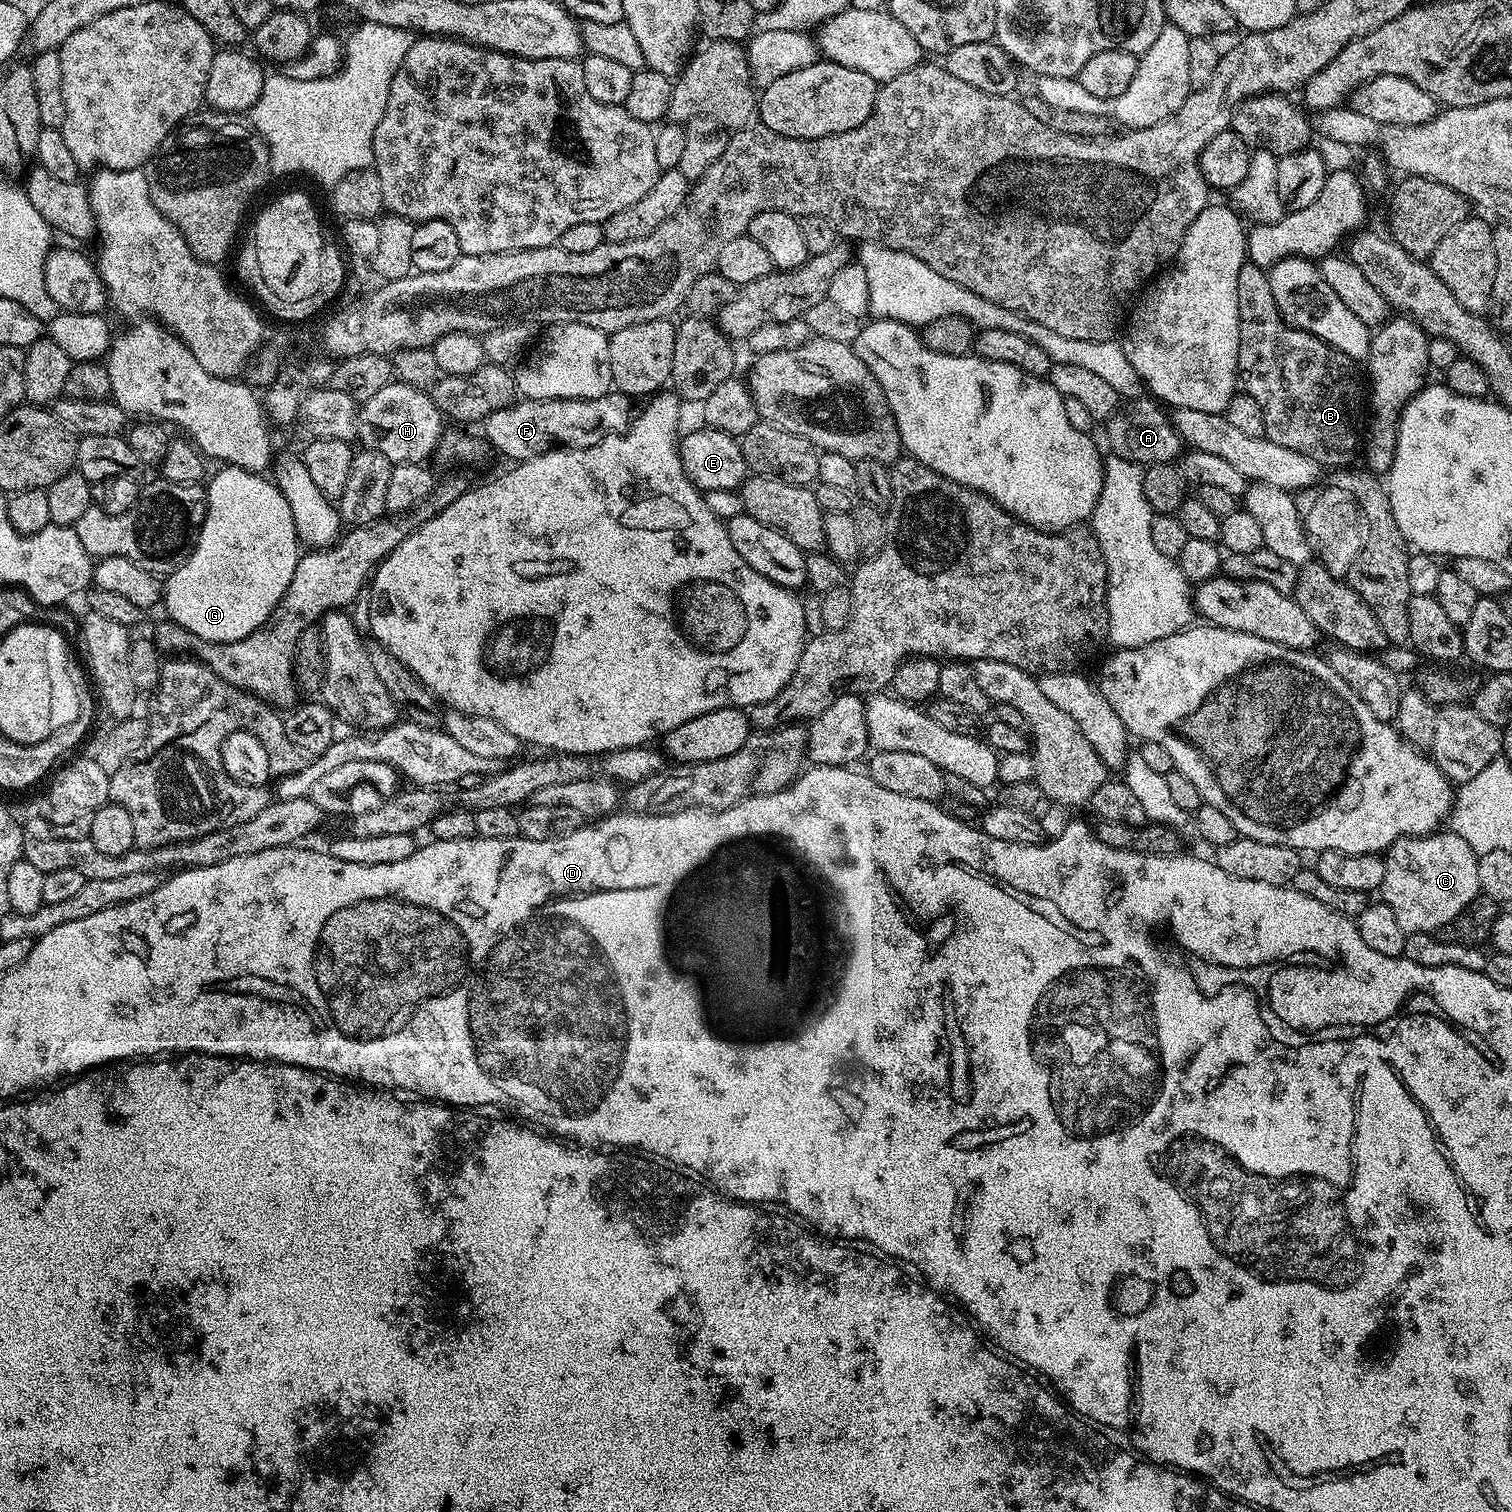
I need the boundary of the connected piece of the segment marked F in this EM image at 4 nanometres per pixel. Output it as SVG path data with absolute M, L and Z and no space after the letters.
M615 390L609 391L608 395L603 396L602 398L590 398L589 400L530 400L527 398L521 399L519 402L513 403L511 407L494 410L492 414L486 417L482 421L482 428L484 428L484 432L482 431L482 436L485 441L493 449L496 448L501 452L504 456L509 456L509 461L519 462L522 460L529 460L530 458L534 458L535 456L540 456L544 452L550 452L553 448L589 448L590 446L594 446L598 442L602 442L609 436L609 434L623 434L628 431L629 423L634 415L634 407L632 408L633 401L629 399L629 397L625 396L623 392L617 392Z

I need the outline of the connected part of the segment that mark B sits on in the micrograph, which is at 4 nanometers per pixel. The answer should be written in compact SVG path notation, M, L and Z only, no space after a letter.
M1245 262L1242 270L1238 270L1238 318L1240 319L1240 345L1238 346L1238 358L1236 359L1236 378L1238 381L1239 391L1245 392L1250 398L1254 398L1254 402L1258 402L1258 406L1262 406L1262 414L1266 418L1266 430L1264 435L1268 439L1278 442L1278 446L1286 446L1286 450L1298 450L1298 454L1306 454L1310 458L1314 458L1321 466L1328 464L1340 464L1336 466L1344 466L1348 459L1356 452L1356 447L1361 447L1362 436L1360 440L1360 415L1363 414L1364 408L1366 412L1366 396L1360 392L1356 392L1356 368L1352 357L1342 354L1334 346L1330 346L1326 342L1322 342L1314 334L1310 334L1301 328L1293 328L1292 325L1284 321L1280 316L1278 306L1274 302L1274 294L1270 290L1270 282L1265 269L1258 265Z

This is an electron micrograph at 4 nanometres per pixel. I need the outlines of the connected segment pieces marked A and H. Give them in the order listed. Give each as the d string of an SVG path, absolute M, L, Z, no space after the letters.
M1053 364L1046 379L1054 386L1054 390L1058 390L1060 396L1075 398L1079 404L1086 406L1086 410L1090 410L1090 418L1093 422L1109 419L1108 444L1112 447L1109 449L1113 455L1121 456L1141 466L1171 464L1181 455L1182 441L1173 417L1169 413L1167 416L1163 412L1165 409L1155 399L1130 400L1123 405L1124 412L1116 412L1116 407L1122 404L1118 390L1114 390L1114 386L1108 385L1100 375L1094 374L1090 370L1079 366Z
M393 382L359 405L356 435L367 451L386 454L393 464L423 464L446 431L446 417L425 389Z

